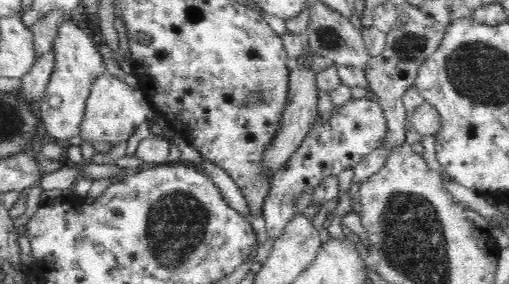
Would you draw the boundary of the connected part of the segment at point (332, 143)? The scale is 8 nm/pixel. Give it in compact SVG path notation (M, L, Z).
M352 97L343 106L333 109L330 120L316 121L307 138L287 161L287 168L281 168L274 173L275 179L263 209L268 239L278 241L287 222L295 215L292 195L300 193L308 183L317 186L320 179L330 175L332 171L341 174L347 168L359 164L368 153L385 141L388 130L387 114L384 113L383 107L369 97Z

